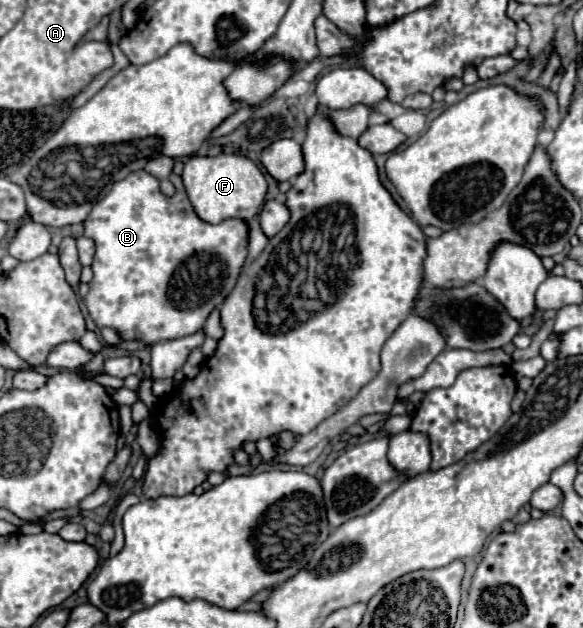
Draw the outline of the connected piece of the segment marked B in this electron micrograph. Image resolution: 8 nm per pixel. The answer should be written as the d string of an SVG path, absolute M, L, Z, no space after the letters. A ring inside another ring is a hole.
M145 170L131 172L127 178L113 184L111 192L93 206L85 220L85 236L95 242L97 252L91 264L93 280L89 282L89 294L83 300L99 328L115 328L125 340L155 344L199 332L211 310L221 306L233 290L247 258L247 224L239 218L227 218L217 226L203 222L195 214L181 178L171 174L169 180L175 186L173 196L165 196L159 180Z

